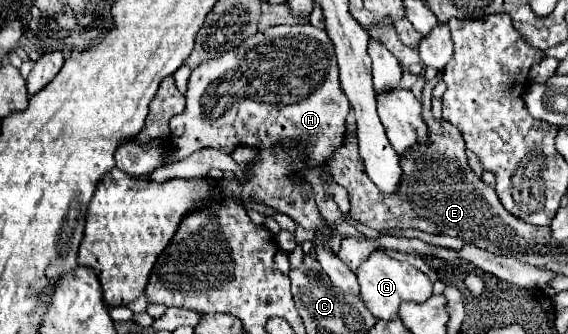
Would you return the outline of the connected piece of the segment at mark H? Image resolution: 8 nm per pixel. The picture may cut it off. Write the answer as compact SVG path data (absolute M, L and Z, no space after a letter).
M273 25L265 33L247 37L239 47L235 47L235 51L203 61L191 71L185 97L185 111L171 119L171 147L165 149L159 141L151 141L147 145L141 145L139 141L123 143L115 151L117 169L127 171L129 175L149 175L153 169L163 167L167 159L179 161L205 147L233 153L239 145L249 145L259 151L279 145L289 157L297 157L303 167L315 169L329 161L333 151L343 145L345 117L351 111L351 105L339 87L335 45L327 37L325 29L317 29L313 25Z

